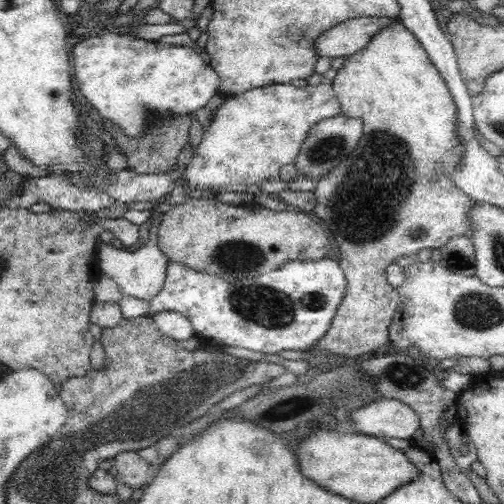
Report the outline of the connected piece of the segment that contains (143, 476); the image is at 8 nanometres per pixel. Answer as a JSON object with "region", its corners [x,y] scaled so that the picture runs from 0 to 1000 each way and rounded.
{"region":[[[242,893],[230,901],[224,915],[234,948],[242,950],[242,956],[254,960],[266,974],[290,962],[302,946],[302,925],[290,919],[272,895]]]}

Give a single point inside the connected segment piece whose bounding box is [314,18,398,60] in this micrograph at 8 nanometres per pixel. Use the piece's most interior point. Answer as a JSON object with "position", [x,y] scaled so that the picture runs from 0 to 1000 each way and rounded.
{"position":[683,79]}

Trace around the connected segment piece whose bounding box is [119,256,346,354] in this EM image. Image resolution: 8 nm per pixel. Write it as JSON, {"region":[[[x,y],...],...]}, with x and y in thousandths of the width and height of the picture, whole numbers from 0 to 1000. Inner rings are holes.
{"region":[[[623,514],[619,520],[571,520],[532,544],[520,548],[496,548],[448,558],[448,552],[413,550],[405,542],[393,542],[385,534],[363,530],[357,522],[333,522],[323,573],[300,595],[282,597],[244,583],[236,605],[244,619],[244,635],[286,627],[286,623],[313,623],[317,615],[347,615],[369,627],[375,649],[383,651],[395,667],[413,671],[419,685],[435,690],[444,687],[472,687],[488,694],[504,694],[520,702],[548,702],[560,694],[611,694],[619,685],[643,667],[655,635],[663,627],[687,579],[687,554],[671,520],[653,514]]]}

